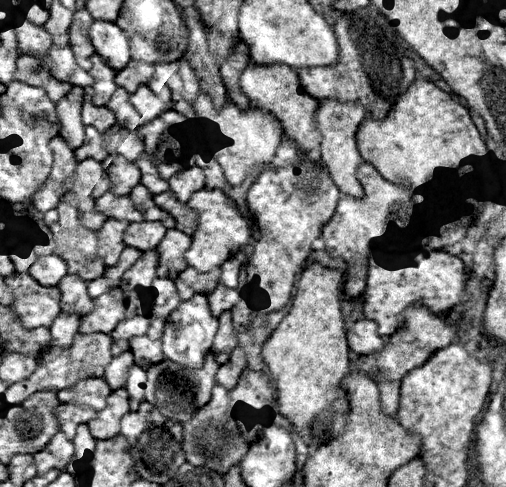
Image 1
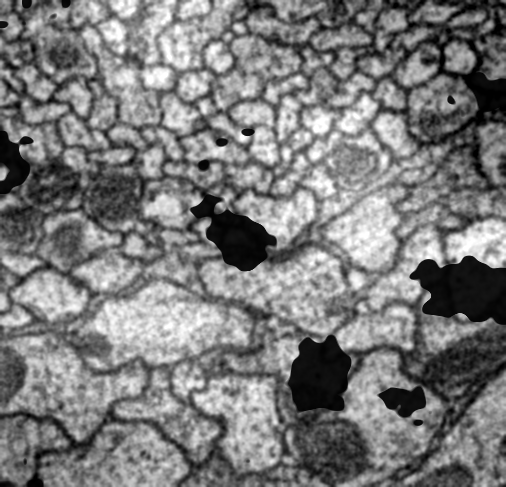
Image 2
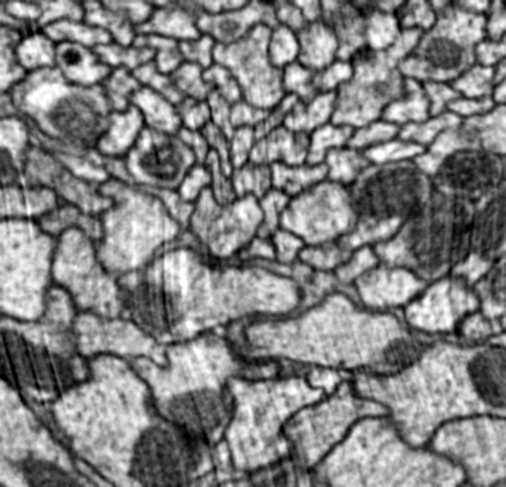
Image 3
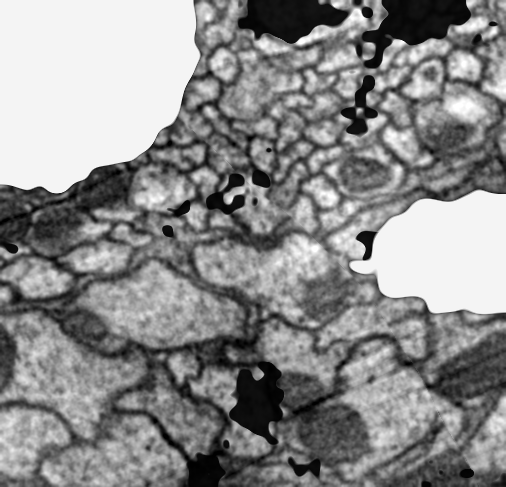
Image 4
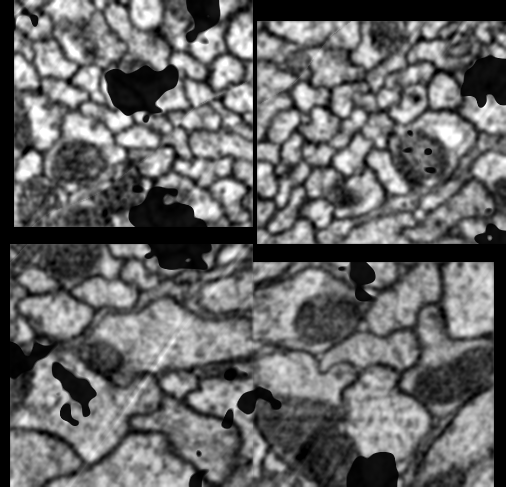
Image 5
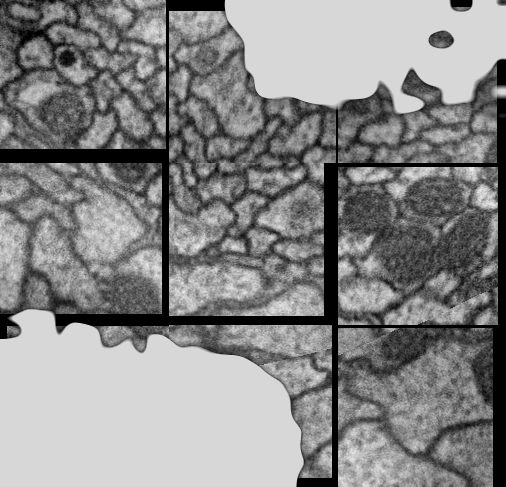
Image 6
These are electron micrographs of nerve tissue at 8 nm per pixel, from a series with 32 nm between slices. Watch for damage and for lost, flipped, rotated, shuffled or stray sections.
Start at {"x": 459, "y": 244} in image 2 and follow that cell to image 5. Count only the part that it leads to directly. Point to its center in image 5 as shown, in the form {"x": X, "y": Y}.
{"x": 482, "y": 287}

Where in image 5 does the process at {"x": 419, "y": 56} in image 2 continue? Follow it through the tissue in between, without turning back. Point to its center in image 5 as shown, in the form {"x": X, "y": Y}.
{"x": 413, "y": 100}

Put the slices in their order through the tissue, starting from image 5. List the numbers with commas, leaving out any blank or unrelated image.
5, 6, 3, 4, 1, 2

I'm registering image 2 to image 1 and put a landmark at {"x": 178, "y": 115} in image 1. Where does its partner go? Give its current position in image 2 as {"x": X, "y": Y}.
{"x": 387, "y": 167}

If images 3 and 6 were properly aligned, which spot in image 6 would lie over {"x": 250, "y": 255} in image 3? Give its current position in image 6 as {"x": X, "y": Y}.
{"x": 221, "y": 252}

